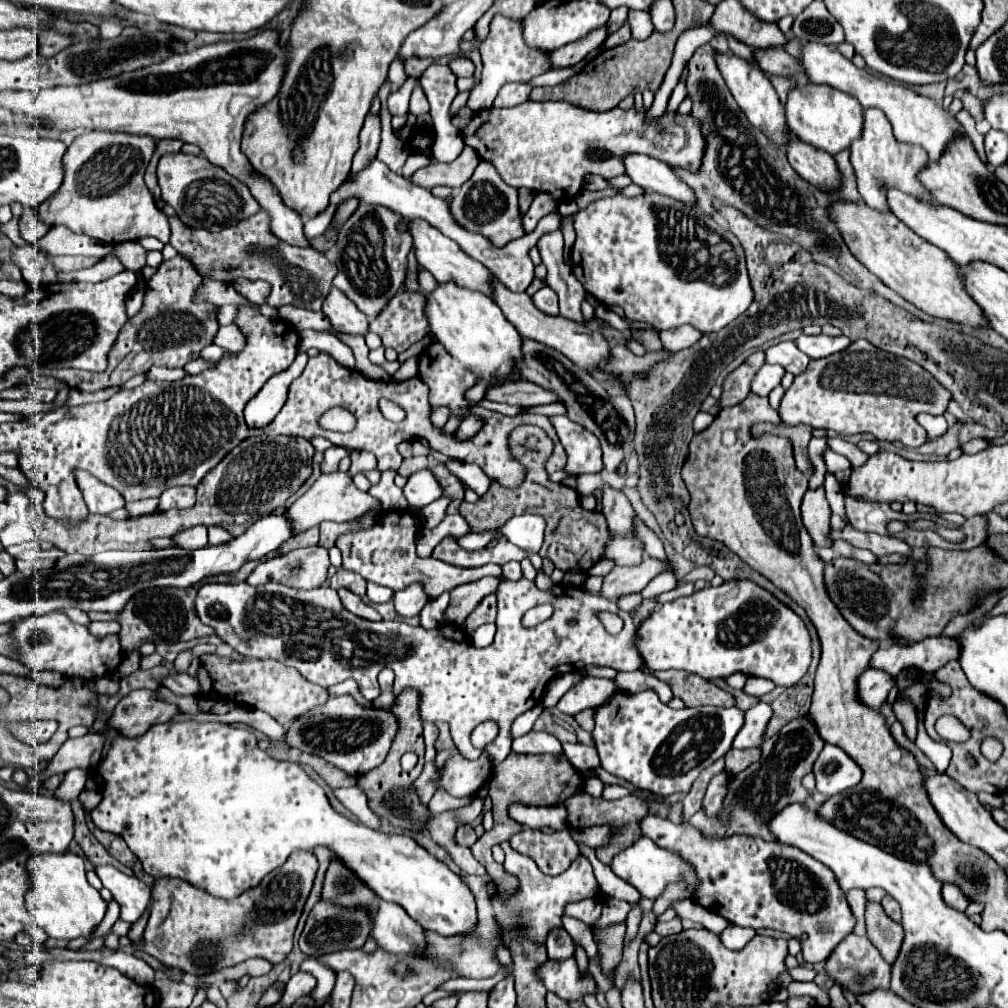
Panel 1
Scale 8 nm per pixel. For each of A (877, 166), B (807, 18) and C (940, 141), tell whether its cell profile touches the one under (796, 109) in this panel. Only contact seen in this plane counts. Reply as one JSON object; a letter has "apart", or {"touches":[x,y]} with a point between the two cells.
{"A":{"touches":[860,129]},"B":"apart","C":{"touches":[840,90]}}

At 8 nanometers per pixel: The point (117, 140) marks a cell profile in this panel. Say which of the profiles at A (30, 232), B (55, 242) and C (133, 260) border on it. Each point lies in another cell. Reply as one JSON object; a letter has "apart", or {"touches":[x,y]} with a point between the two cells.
{"A":{"touches":[41,220]},"B":{"touches":[82,234]},"C":{"touches":[125,241]}}

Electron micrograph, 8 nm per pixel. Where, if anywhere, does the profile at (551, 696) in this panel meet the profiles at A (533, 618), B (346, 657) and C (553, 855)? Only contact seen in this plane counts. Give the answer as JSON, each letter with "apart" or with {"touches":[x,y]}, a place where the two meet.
{"A":"apart","B":{"touches":[553,678]},"C":"apart"}

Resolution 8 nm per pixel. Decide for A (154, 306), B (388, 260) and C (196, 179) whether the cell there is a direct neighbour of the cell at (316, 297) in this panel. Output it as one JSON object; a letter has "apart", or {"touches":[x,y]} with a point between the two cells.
{"A":{"touches":[192,264]},"B":{"touches":[337,273]},"C":{"touches":[214,231]}}

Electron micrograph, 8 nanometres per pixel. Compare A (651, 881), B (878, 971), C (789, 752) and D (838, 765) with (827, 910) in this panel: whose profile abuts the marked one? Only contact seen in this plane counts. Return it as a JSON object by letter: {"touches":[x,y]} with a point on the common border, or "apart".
{"A":{"touches":[680,860]},"B":{"touches":[837,945]},"C":{"touches":[755,836]},"D":"apart"}

